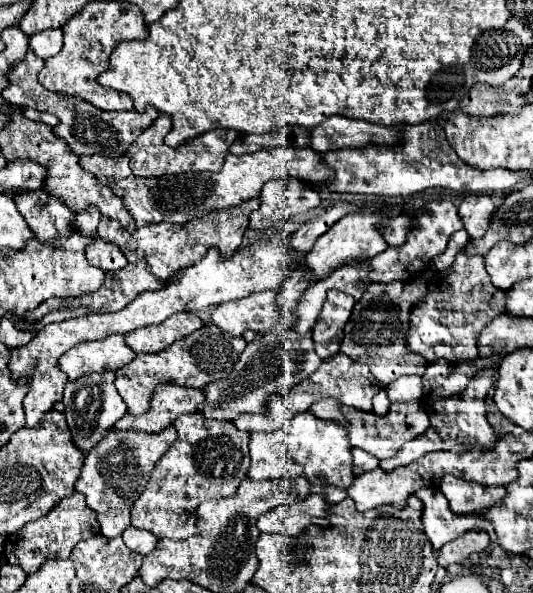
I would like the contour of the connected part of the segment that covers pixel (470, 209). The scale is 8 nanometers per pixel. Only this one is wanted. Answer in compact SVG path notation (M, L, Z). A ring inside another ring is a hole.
M469 195L459 207L459 215L471 239L483 237L489 227L489 217L493 215L495 205L487 195Z

